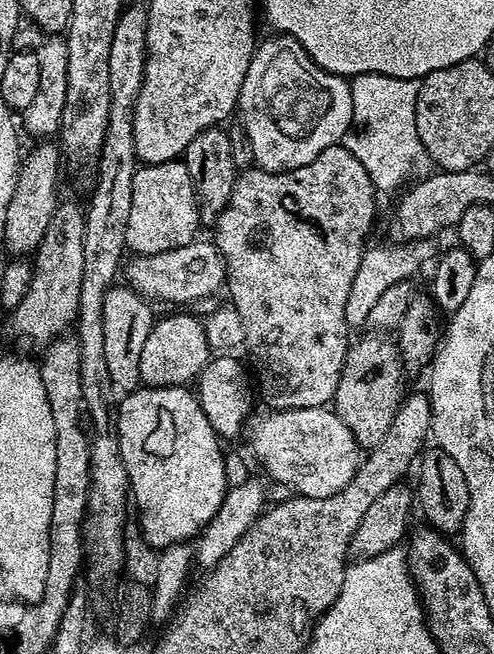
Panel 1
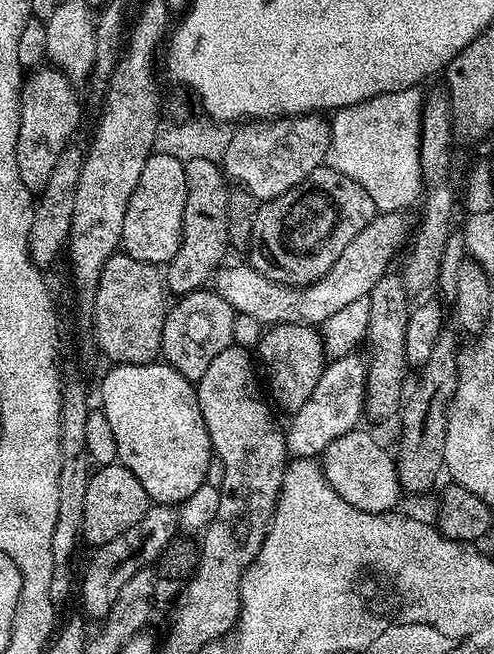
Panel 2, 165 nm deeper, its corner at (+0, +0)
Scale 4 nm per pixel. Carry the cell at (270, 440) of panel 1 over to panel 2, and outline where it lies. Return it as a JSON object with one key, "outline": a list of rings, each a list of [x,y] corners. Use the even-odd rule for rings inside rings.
{"outline":[[[357,430],[342,434],[342,438],[329,440],[322,452],[322,467],[330,486],[350,506],[363,512],[391,513],[402,497],[396,462],[391,451],[387,452],[368,432]]]}

